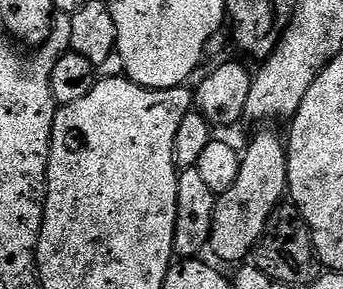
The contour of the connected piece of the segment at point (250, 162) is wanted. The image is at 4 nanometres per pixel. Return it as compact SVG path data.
M259 129L251 139L251 144L241 155L241 173L237 173L237 181L233 181L233 189L229 189L215 201L213 225L209 251L212 251L218 262L239 265L243 259L254 252L255 246L271 220L276 207L284 202L287 191L287 149L282 138L279 139L271 131Z

